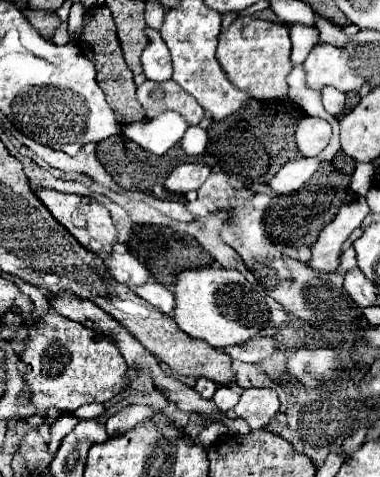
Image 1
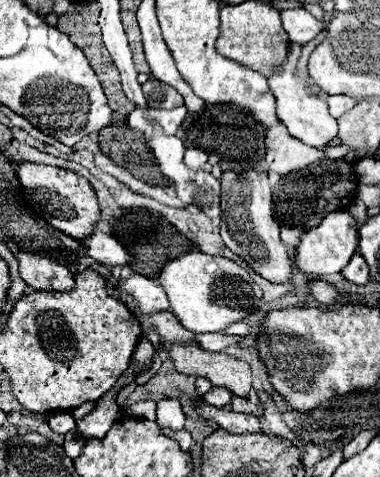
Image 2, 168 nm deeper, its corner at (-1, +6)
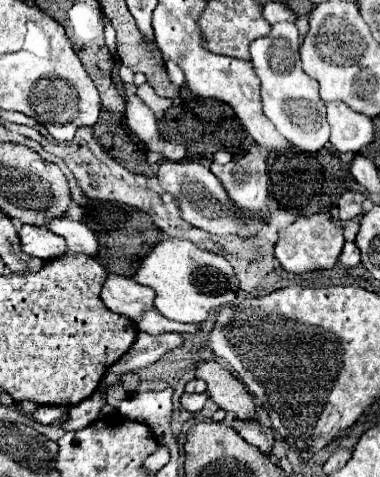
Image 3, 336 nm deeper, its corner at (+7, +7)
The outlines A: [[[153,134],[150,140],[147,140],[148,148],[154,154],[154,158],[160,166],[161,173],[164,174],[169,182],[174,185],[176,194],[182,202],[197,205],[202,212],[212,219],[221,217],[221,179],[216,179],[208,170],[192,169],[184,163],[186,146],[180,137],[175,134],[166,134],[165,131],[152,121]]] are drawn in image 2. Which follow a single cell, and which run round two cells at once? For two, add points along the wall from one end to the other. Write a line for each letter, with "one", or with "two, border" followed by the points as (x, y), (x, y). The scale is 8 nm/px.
A: one

